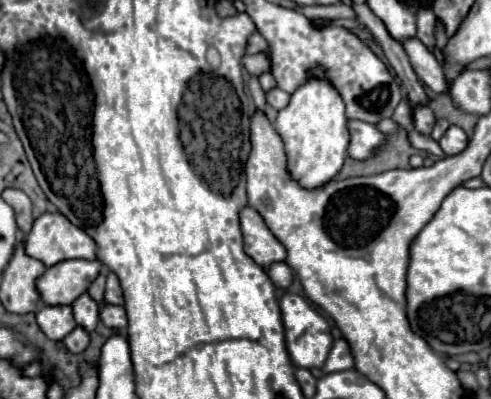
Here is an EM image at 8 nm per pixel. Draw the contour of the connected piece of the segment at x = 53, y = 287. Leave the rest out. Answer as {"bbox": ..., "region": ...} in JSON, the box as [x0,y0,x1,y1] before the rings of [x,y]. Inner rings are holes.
{"bbox":[36,259,102,305],"region":[[[68,259],[46,269],[36,281],[36,287],[46,305],[72,305],[76,297],[88,291],[88,285],[100,275],[102,263],[98,259]]]}

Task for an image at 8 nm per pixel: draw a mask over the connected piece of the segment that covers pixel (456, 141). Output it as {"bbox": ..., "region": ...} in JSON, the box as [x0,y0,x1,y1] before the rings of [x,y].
{"bbox":[440,125,468,155],"region":[[[450,125],[448,131],[440,139],[440,147],[442,147],[442,151],[446,155],[458,155],[458,153],[462,153],[466,149],[466,145],[468,145],[466,133],[456,125]]]}

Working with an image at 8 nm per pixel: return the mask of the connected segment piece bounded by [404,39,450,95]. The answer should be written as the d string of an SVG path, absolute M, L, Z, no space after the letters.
M408 39L404 43L404 49L410 57L410 63L416 71L416 75L438 95L448 95L450 93L450 83L446 79L444 67L436 61L436 57L418 41L418 39Z

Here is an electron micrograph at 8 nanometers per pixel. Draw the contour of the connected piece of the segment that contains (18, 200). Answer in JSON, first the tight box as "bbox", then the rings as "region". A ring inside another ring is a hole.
{"bbox":[2,187,34,233],"region":[[[8,187],[8,189],[2,191],[2,199],[14,209],[18,227],[24,233],[28,233],[32,229],[32,223],[34,223],[34,217],[32,217],[32,201],[28,199],[28,195],[24,191],[20,191],[20,189]]]}

